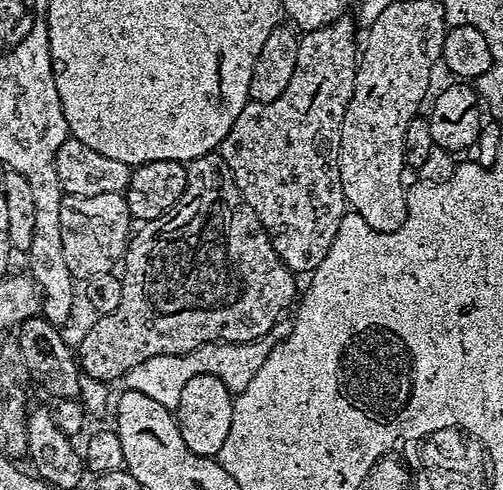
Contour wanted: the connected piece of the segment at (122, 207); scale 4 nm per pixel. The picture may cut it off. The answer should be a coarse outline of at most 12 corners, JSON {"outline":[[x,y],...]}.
{"outline":[[123,194],[67,195],[73,279],[113,273],[134,233]]}

